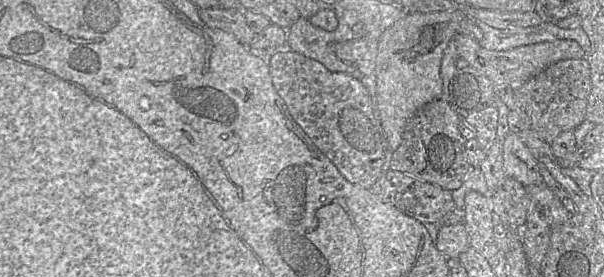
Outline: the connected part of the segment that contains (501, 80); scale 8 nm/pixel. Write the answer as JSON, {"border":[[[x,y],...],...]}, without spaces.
{"border":[[[460,33],[454,35],[453,41],[459,56],[467,61],[468,66],[489,78],[495,87],[510,87],[513,90],[557,61],[586,57],[583,48],[576,41],[569,39],[539,42],[507,51],[486,50],[478,41]]]}

